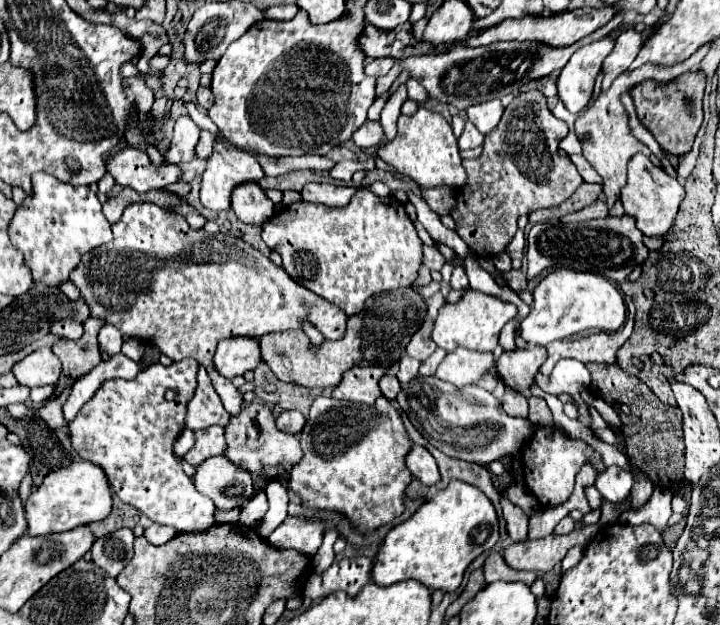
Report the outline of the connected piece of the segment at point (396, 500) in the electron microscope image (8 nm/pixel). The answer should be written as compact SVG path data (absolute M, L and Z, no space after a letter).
M317 397L311 405L309 419L299 433L303 459L291 471L291 491L301 495L301 505L321 511L343 513L353 529L361 535L373 533L405 511L403 495L413 475L405 467L405 455L411 449L411 439L405 431L399 411L389 399L379 397L375 405L337 401L333 397Z

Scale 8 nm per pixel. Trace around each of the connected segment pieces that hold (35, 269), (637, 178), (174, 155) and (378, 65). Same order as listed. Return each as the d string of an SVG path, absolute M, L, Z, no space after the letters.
M35 173L31 183L33 191L23 199L9 221L9 239L13 247L23 253L35 283L59 287L69 281L71 271L81 263L85 253L113 239L111 223L101 213L101 203L89 187L63 183L49 173Z
M637 153L635 157L631 157L629 169L627 169L627 185L621 189L621 203L625 207L625 213L635 217L637 227L643 235L647 237L665 235L673 225L673 219L677 215L677 209L683 197L685 197L683 185L679 185L675 177L665 173L663 167L653 165L649 157L645 157L643 153Z
M179 117L175 123L173 139L169 149L165 151L163 159L167 163L187 163L195 157L195 147L199 141L199 127L193 123L191 117Z
M389 57L367 59L367 61L365 61L365 75L369 75L369 77L387 75L387 71L393 67L393 63L395 63L395 59L389 59Z

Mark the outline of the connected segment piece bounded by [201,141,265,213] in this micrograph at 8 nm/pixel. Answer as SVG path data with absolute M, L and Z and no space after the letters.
M217 141L201 179L201 203L209 211L229 211L233 189L243 183L257 183L261 177L265 173L255 157L239 149L225 149Z

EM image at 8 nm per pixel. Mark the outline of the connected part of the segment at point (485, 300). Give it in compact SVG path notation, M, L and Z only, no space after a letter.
M467 289L465 295L457 303L447 303L439 309L439 315L435 319L433 327L433 341L437 347L445 351L455 351L457 347L473 349L473 351L493 351L499 347L499 333L517 315L517 307L511 303L505 303L497 297L485 295L481 291Z

